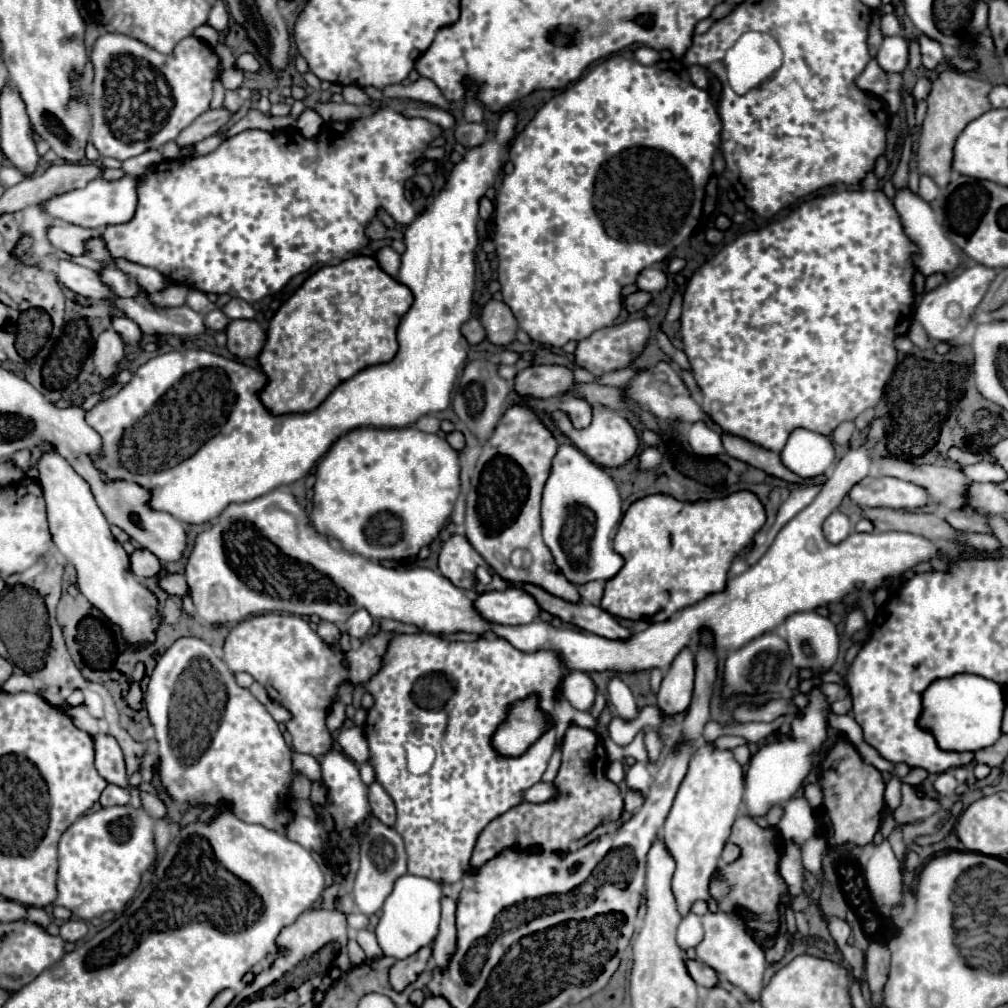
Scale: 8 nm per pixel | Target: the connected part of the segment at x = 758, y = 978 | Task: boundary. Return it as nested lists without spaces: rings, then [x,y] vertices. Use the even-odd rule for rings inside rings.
[[[723,911],[707,913],[701,919],[703,919],[703,927],[705,927],[705,937],[695,949],[699,961],[703,961],[711,969],[715,969],[721,977],[725,977],[731,985],[745,991],[751,999],[757,999],[763,989],[763,973],[767,967],[763,949],[759,945],[755,945],[755,941],[749,939],[749,935],[745,935],[745,927],[741,927],[741,923],[737,923],[737,919],[733,919],[731,915],[727,915]]]

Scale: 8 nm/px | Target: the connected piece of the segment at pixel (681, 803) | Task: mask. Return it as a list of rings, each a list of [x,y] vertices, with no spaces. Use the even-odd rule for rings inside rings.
[[[713,745],[699,747],[689,763],[689,771],[663,825],[663,843],[677,865],[671,887],[681,917],[691,913],[691,907],[697,899],[705,899],[709,903],[709,909],[717,911],[717,903],[709,895],[709,879],[717,869],[719,855],[725,841],[729,839],[741,803],[743,767],[733,759],[729,751],[717,751],[713,749]]]

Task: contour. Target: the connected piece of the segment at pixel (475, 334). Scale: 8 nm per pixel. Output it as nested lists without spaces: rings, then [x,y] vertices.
[[[471,317],[469,321],[465,321],[463,327],[461,327],[461,333],[463,333],[463,337],[467,339],[469,345],[477,345],[477,343],[481,343],[485,339],[485,331],[483,331],[477,317]]]

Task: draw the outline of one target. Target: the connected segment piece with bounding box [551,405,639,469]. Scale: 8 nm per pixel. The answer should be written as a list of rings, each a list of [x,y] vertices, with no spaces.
[[[593,405],[593,419],[591,425],[583,427],[583,429],[575,429],[569,415],[563,411],[553,411],[551,419],[555,421],[555,427],[589,459],[593,459],[593,463],[605,467],[605,469],[615,469],[615,467],[623,467],[627,465],[639,451],[639,433],[637,429],[627,421],[627,417],[619,415],[617,411],[605,407],[605,405]]]

